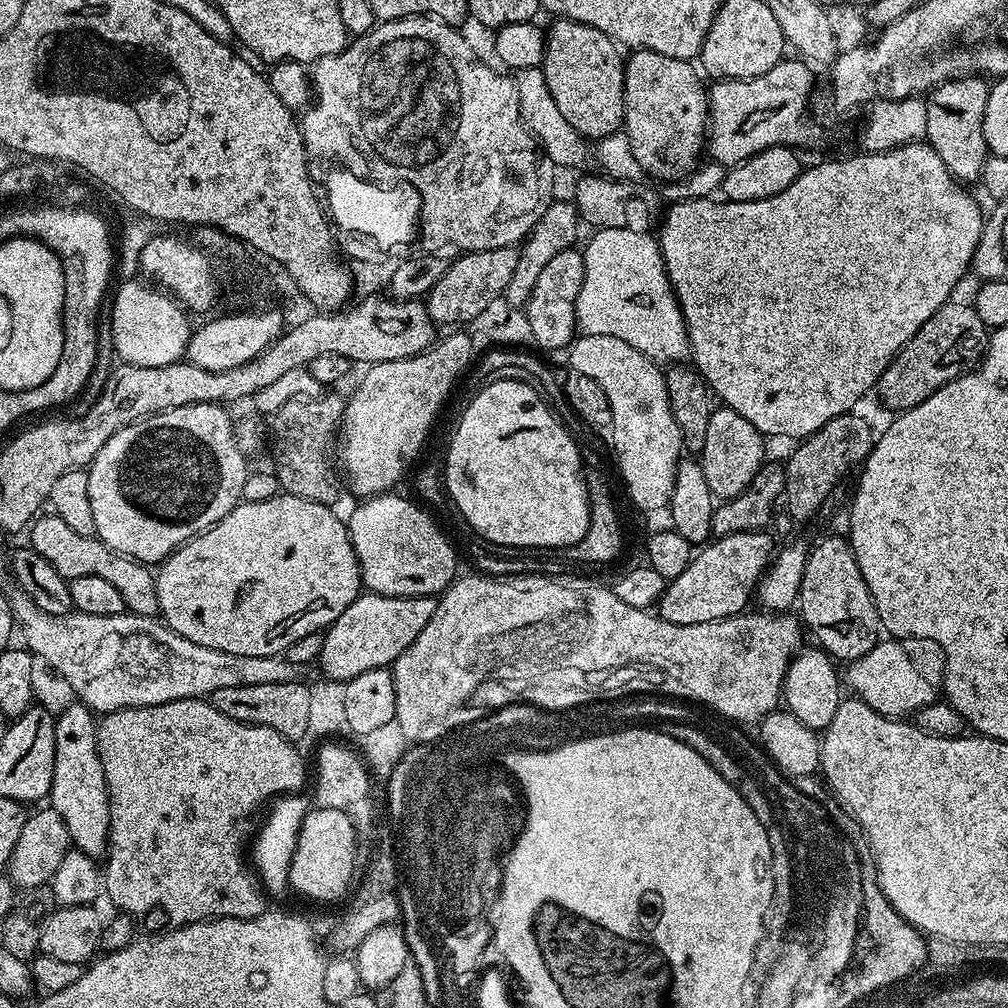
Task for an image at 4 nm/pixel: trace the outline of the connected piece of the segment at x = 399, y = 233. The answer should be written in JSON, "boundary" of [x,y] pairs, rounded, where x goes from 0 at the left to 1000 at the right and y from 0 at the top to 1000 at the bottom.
{"boundary":[[[331,167],[323,177],[323,187],[323,204],[335,226],[364,232],[384,248],[414,237],[418,193],[410,183],[400,181],[392,187],[375,187],[365,180],[355,181],[349,172],[341,168]]]}

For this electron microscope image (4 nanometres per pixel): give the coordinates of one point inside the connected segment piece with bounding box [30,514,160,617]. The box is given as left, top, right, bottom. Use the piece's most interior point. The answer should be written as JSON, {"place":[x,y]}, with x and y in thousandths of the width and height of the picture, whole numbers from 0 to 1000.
{"place":[68,548]}

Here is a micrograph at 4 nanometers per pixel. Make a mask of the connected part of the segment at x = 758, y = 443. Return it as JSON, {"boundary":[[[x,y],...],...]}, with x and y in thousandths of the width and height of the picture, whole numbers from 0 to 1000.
{"boundary":[[[714,403],[707,408],[701,424],[700,440],[692,455],[696,462],[696,470],[700,470],[700,479],[704,481],[707,493],[720,497],[725,492],[736,490],[740,482],[746,480],[748,470],[752,470],[754,461],[759,459],[759,434],[736,411],[721,403]]]}

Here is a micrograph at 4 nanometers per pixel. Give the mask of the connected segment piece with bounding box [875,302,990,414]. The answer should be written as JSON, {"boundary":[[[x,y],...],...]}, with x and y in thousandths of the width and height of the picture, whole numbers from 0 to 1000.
{"boundary":[[[938,301],[926,313],[919,315],[911,331],[895,343],[893,350],[873,373],[868,388],[873,389],[878,403],[886,405],[886,410],[892,411],[899,405],[911,403],[923,395],[923,391],[971,362],[980,343],[981,326],[976,324],[974,315],[970,315],[963,301],[948,301]]]}

